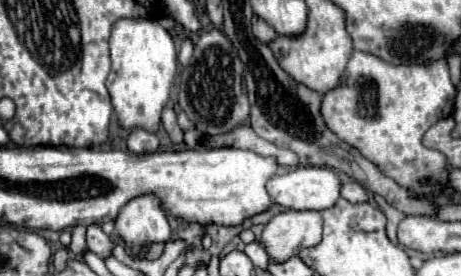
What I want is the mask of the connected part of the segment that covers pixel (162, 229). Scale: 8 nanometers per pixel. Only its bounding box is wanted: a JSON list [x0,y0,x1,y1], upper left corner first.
[115,195,171,255]

